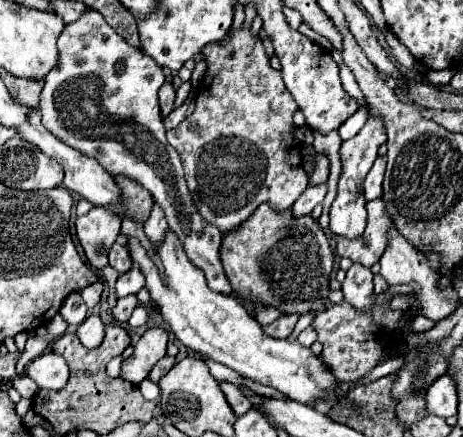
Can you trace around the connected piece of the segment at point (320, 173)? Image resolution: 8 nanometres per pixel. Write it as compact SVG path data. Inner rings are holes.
M317 153L315 157L314 173L310 175L310 185L326 183L330 175L330 159L326 153Z

